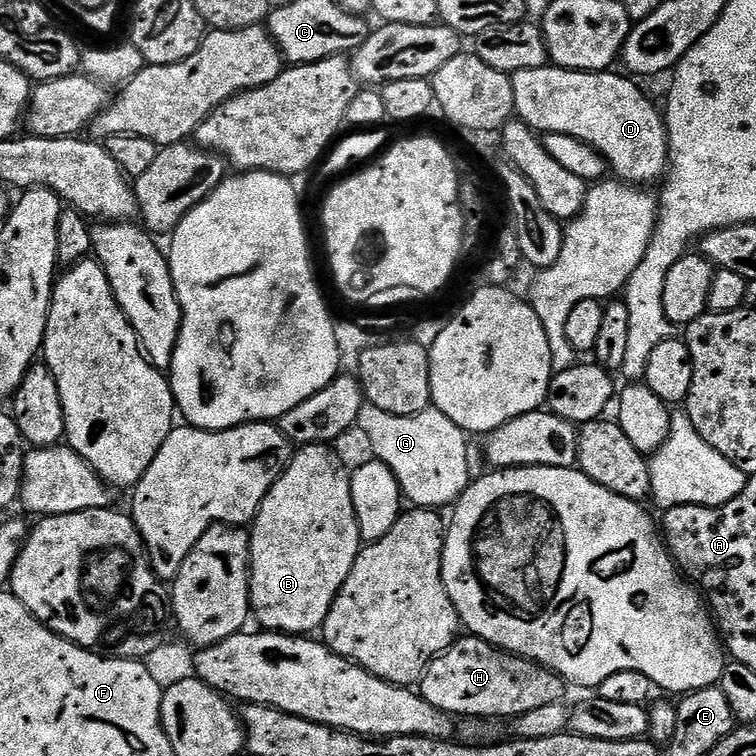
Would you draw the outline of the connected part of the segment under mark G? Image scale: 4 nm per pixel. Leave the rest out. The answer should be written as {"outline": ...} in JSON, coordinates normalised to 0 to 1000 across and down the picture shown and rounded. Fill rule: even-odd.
{"outline":[[[483,533],[471,554],[474,566],[488,578],[496,607],[516,616],[533,657],[546,671],[585,675],[607,661],[624,634],[619,624],[618,575],[577,538],[567,537],[545,550],[513,548]]]}

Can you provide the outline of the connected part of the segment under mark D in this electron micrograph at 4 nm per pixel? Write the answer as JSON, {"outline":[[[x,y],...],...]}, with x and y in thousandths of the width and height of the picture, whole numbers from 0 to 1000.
{"outline":[[[734,87],[685,93],[676,97],[681,152],[710,176],[754,177],[786,193],[798,204],[806,224],[820,231],[821,239],[837,246],[862,246],[857,243],[865,242],[868,237],[869,242],[884,225],[884,168],[878,165],[874,144],[862,139],[861,130],[841,112],[845,110],[825,101],[819,101],[815,93],[761,95]]]}

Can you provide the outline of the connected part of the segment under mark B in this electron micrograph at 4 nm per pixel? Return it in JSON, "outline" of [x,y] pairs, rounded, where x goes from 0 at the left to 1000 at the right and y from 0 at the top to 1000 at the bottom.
{"outline":[[[403,587],[393,591],[386,601],[386,610],[376,618],[376,623],[362,638],[360,647],[352,653],[347,669],[341,675],[337,688],[331,694],[331,718],[333,721],[333,738],[331,742],[331,804],[344,819],[343,829],[357,836],[373,836],[377,839],[413,839],[417,833],[427,832],[431,823],[431,812],[437,812],[437,802],[442,791],[447,791],[447,780],[458,770],[463,754],[475,733],[479,716],[474,701],[474,685],[468,680],[468,664],[463,653],[463,638],[466,631],[463,623],[452,614],[447,601],[439,590],[431,587]]]}

